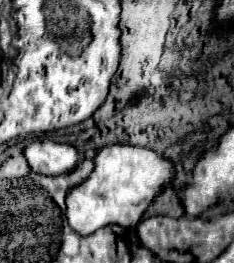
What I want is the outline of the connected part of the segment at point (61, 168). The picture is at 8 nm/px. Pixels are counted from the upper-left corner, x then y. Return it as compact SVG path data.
M52 141L30 143L22 149L22 155L30 163L30 169L42 175L68 173L78 163L78 151L72 145L60 145Z

